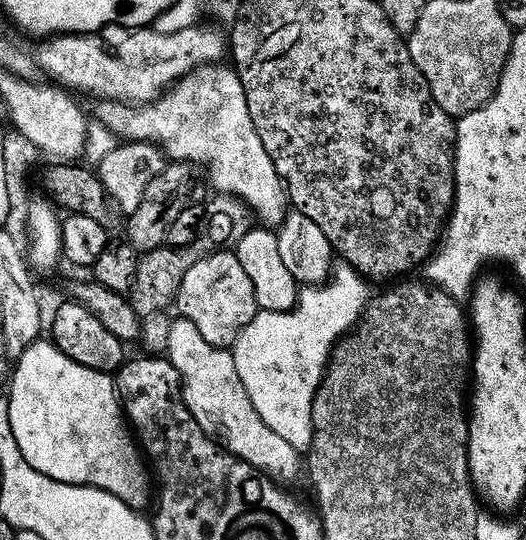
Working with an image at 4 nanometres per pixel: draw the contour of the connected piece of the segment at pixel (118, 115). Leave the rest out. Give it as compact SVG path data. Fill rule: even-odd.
M231 64L200 65L173 85L169 85L154 101L125 103L100 99L95 104L95 120L112 130L117 138L124 141L150 141L153 145L159 145L172 161L199 163L206 170L207 184L211 188L213 185L217 194L229 193L239 201L245 201L253 214L259 220L260 217L264 220L261 222L265 226L279 226L289 212L290 202L286 186L276 173L274 163L270 163L270 155L266 155L266 147L262 147L262 139L258 139L254 123L250 123L250 107L246 107L244 88Z

